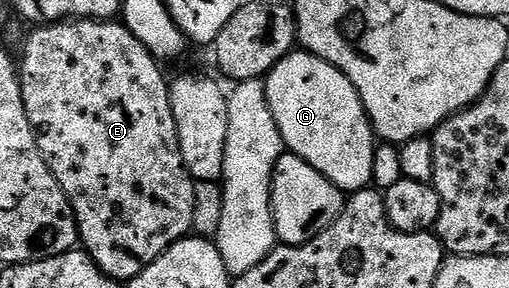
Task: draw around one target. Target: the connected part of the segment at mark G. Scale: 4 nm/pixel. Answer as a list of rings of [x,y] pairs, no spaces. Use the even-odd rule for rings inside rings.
[[[295,49],[278,62],[269,75],[265,76],[266,96],[272,109],[272,117],[282,134],[285,150],[292,155],[299,155],[308,165],[312,165],[328,181],[332,181],[344,193],[362,193],[374,175],[374,126],[370,124],[368,113],[360,101],[360,93],[328,61],[316,57],[310,51]]]

